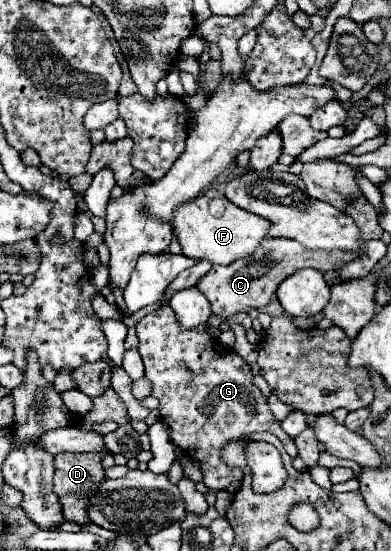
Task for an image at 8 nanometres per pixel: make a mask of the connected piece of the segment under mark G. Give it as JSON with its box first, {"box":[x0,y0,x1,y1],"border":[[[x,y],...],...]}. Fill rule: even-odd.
{"box":[137,306,297,490],"border":[[[161,306],[137,322],[139,354],[145,362],[145,376],[153,382],[153,396],[159,400],[161,420],[169,426],[177,448],[199,462],[203,484],[211,490],[223,490],[231,482],[243,480],[243,470],[223,462],[221,452],[231,440],[245,440],[255,432],[275,434],[287,454],[297,458],[297,446],[281,428],[281,422],[269,410],[267,398],[253,384],[247,362],[219,340],[211,340],[207,326],[183,330],[175,310]]]}

